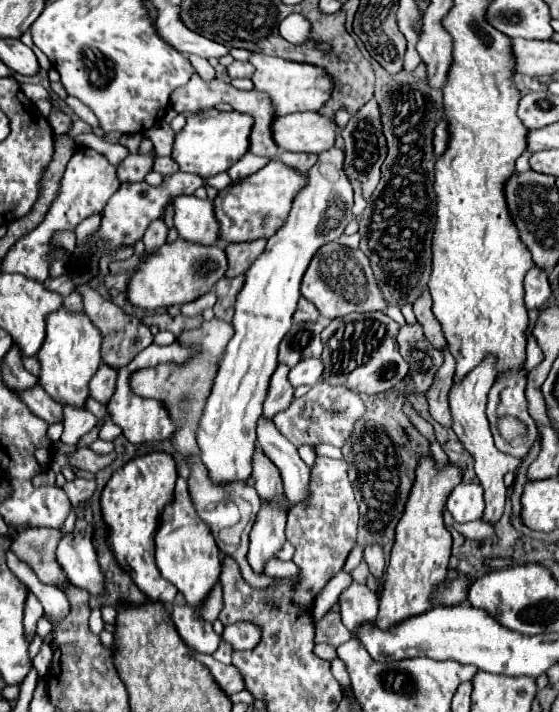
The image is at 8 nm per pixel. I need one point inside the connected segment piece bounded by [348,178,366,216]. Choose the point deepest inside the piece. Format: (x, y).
(359, 203)

